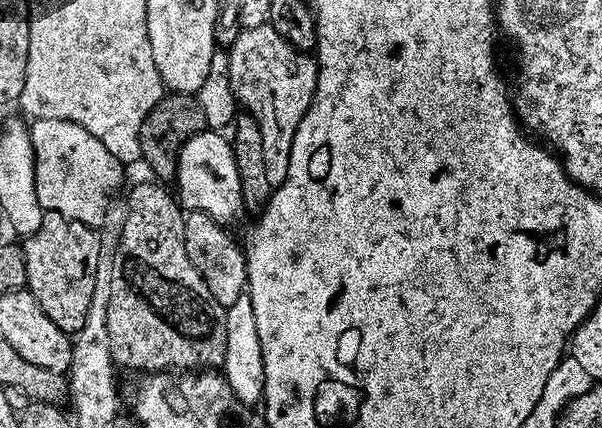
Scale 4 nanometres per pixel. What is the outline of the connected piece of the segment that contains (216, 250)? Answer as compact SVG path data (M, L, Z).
M188 211L184 216L184 240L186 241L186 257L190 257L190 265L198 269L202 281L206 281L206 289L210 289L210 297L227 309L238 301L238 297L246 294L248 274L241 244L236 243L229 228L223 223L214 221L201 211Z

